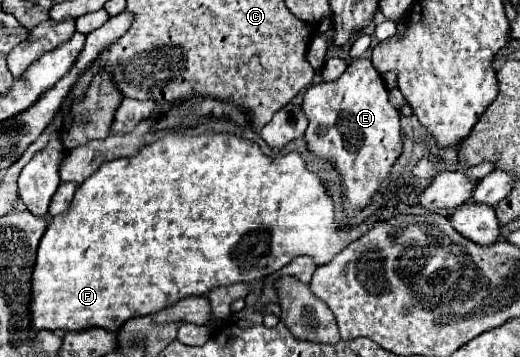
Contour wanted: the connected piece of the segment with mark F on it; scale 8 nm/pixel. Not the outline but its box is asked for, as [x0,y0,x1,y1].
[32,132,376,330]

